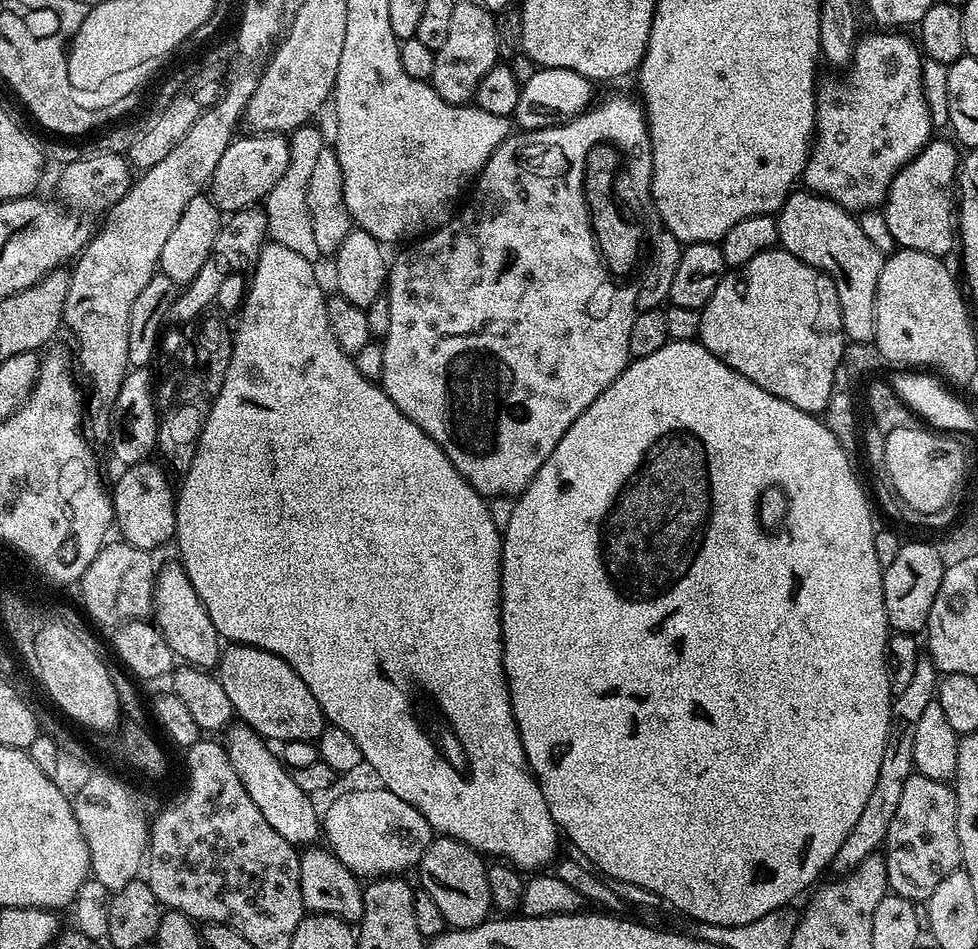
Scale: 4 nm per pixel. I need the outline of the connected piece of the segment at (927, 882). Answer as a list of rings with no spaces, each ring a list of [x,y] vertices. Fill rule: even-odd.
[[[919,774],[906,778],[898,810],[894,810],[894,822],[890,822],[888,839],[882,845],[882,855],[886,862],[886,878],[891,895],[901,896],[913,902],[927,902],[930,894],[934,894],[934,890],[942,882],[942,878],[961,867],[956,829],[956,793],[951,783]]]

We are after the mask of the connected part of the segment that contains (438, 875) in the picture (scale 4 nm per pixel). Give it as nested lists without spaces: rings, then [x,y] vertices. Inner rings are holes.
[[[437,835],[422,854],[418,863],[419,870],[419,887],[430,894],[430,898],[434,898],[434,903],[438,910],[442,910],[442,918],[449,929],[473,928],[489,919],[493,906],[488,868],[481,853],[475,852],[461,840]]]

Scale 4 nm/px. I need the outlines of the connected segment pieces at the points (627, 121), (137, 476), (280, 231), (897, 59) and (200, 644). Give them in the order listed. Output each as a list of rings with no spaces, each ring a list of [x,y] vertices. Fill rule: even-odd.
[[[635,95],[608,96],[604,101],[593,103],[591,107],[551,128],[529,128],[510,134],[490,154],[486,166],[474,181],[471,189],[472,201],[465,203],[448,223],[435,232],[409,243],[391,261],[388,270],[386,295],[390,306],[390,330],[382,338],[382,372],[379,385],[427,436],[434,438],[438,446],[450,458],[450,462],[470,482],[475,492],[485,498],[506,496],[515,498],[526,490],[528,483],[542,470],[542,462],[550,458],[554,446],[562,442],[562,434],[570,430],[577,418],[592,405],[596,399],[605,395],[616,381],[623,377],[630,364],[630,326],[636,317],[635,287],[623,288],[610,275],[596,247],[592,234],[591,218],[586,210],[586,182],[588,182],[588,160],[592,150],[602,144],[652,144],[648,137],[648,126],[644,105]]]
[[[145,462],[143,464],[130,464],[123,469],[124,472],[116,480],[116,485],[111,485],[110,495],[112,498],[112,515],[115,527],[120,528],[123,543],[140,548],[144,552],[152,552],[160,548],[164,543],[171,541],[176,535],[176,497],[174,488],[168,485],[169,473],[163,467]]]
[[[313,126],[296,128],[287,137],[290,150],[290,162],[286,166],[286,174],[278,178],[274,190],[264,197],[262,208],[267,213],[268,236],[271,243],[287,246],[294,254],[302,254],[302,258],[316,262],[322,253],[318,250],[318,242],[314,239],[314,226],[310,222],[310,210],[306,206],[306,186],[310,186],[310,173],[314,171],[314,161],[326,146],[326,140]]]
[[[878,31],[874,36],[861,35],[857,39],[845,80],[837,84],[828,80],[819,85],[816,93],[816,130],[802,175],[802,184],[807,191],[816,192],[853,214],[876,210],[883,205],[888,198],[890,182],[898,170],[919,154],[934,132],[924,97],[921,49],[904,36],[894,36],[890,33],[893,31]]]
[[[173,562],[165,568],[163,565],[157,571],[156,589],[152,595],[152,612],[156,627],[160,629],[162,638],[166,638],[177,661],[205,670],[217,667],[222,653],[222,637],[214,630],[214,622],[210,622],[210,614],[206,614],[206,606],[202,606],[198,592],[194,590],[190,578],[179,563]]]

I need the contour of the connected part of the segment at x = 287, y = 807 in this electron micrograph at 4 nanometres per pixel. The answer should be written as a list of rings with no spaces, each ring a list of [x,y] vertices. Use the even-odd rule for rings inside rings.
[[[236,722],[223,733],[222,743],[228,752],[230,766],[234,766],[234,774],[238,774],[242,786],[246,786],[246,794],[254,801],[254,806],[262,810],[262,818],[286,838],[286,842],[297,846],[312,846],[317,843],[316,835],[322,832],[322,820],[313,797],[307,796],[294,782],[291,773],[285,768],[279,755],[272,752],[265,739],[250,725]]]

